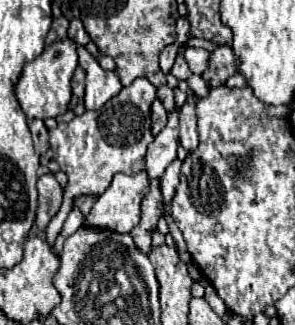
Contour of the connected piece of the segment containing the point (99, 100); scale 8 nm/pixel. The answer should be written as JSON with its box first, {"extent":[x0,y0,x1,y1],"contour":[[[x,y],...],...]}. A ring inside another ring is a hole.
{"extent":[77,48,121,110],"contour":[[[77,48],[79,52],[79,66],[87,72],[85,76],[85,108],[87,110],[97,110],[101,108],[107,100],[111,100],[115,94],[121,92],[121,82],[117,72],[103,70],[97,60],[83,48]]]}

